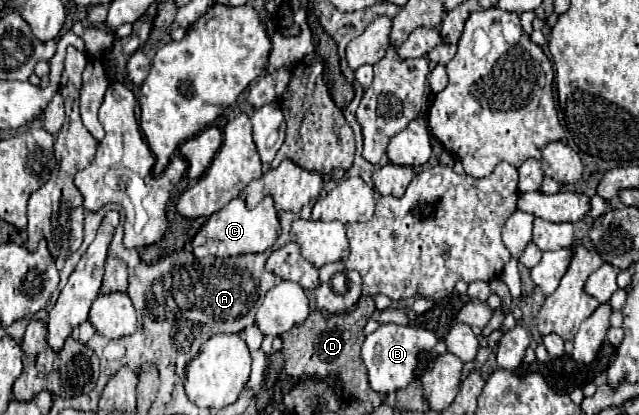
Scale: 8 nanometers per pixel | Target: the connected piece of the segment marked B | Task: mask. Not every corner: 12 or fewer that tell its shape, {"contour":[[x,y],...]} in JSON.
{"contour":[[382,324],[362,344],[370,388],[384,396],[416,378],[438,338]]}

